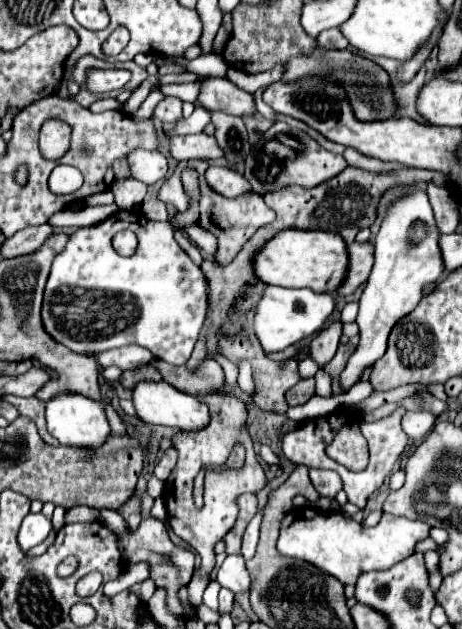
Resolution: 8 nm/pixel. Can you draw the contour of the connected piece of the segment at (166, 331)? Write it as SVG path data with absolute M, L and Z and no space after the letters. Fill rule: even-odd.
M131 209L117 211L97 225L81 227L69 235L65 249L53 259L51 265L43 299L43 325L55 341L67 345L75 353L101 353L105 349L135 343L149 349L157 359L171 365L185 365L203 329L205 311L205 275L175 241L173 225L169 221L149 221L143 213ZM121 229L131 229L139 237L139 249L131 257L121 257L111 245L111 239Z

